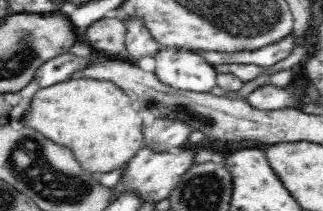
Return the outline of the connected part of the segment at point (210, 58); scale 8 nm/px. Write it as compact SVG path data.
M290 35L277 45L272 45L259 50L253 50L253 52L235 52L229 54L225 52L197 53L199 53L201 57L207 60L207 62L210 62L212 65L217 65L219 63L247 63L264 67L277 64L279 60L287 58L287 56L289 56L289 52L291 52L293 48L295 48L295 41Z

